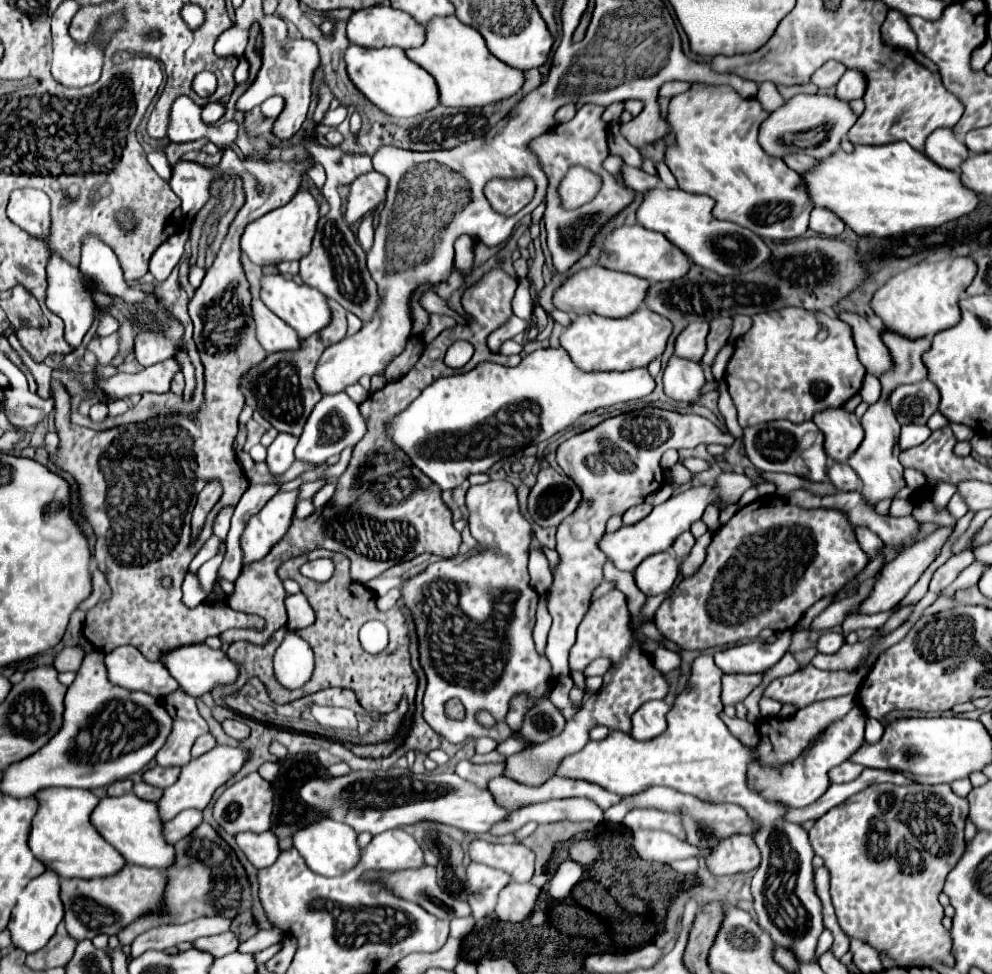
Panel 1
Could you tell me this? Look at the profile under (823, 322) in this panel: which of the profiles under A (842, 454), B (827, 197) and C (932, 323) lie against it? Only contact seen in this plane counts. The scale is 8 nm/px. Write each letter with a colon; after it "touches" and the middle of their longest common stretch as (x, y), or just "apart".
A: touches (826, 409)
B: apart
C: apart

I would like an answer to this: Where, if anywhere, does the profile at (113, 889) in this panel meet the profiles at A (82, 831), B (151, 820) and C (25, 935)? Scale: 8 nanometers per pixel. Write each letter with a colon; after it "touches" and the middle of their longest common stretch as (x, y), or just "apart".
A: touches (94, 878)
B: touches (144, 866)
C: touches (61, 900)

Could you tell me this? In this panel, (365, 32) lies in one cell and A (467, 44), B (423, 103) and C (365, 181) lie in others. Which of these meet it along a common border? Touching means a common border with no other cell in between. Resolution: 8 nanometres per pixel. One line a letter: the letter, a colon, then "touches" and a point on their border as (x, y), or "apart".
A: touches (421, 44)
B: touches (377, 47)
C: apart

